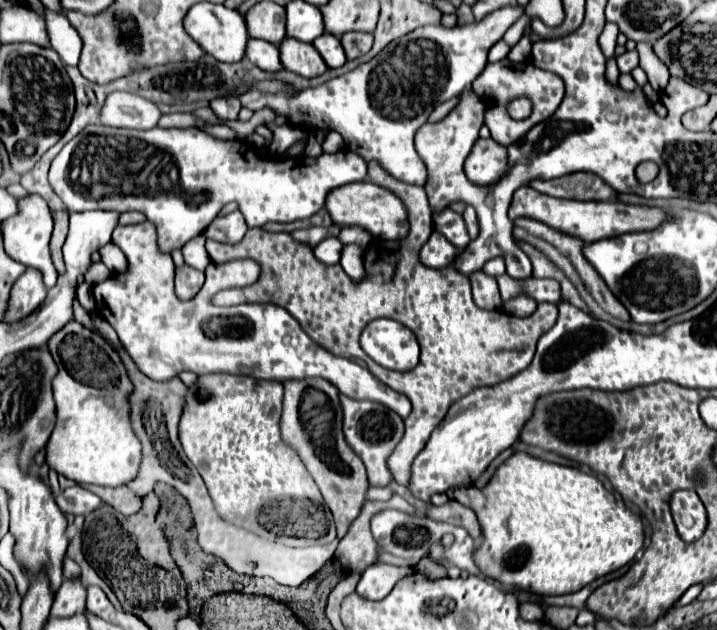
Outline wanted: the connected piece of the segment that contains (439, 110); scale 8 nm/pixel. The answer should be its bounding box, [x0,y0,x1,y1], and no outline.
[428,97,460,123]

